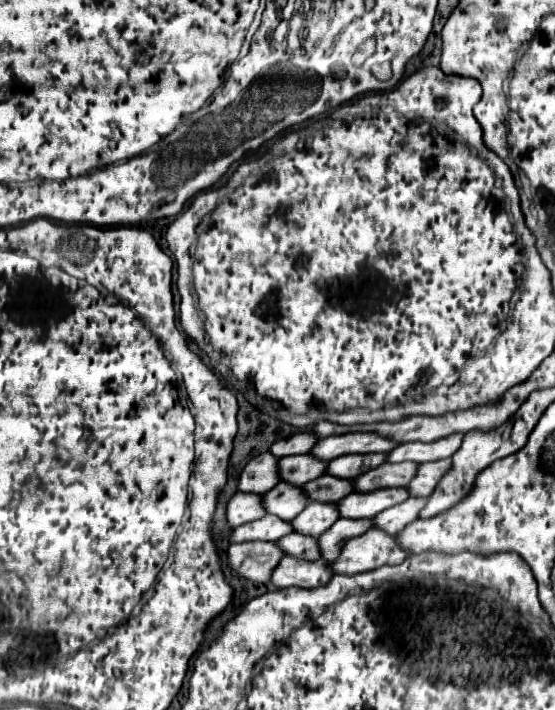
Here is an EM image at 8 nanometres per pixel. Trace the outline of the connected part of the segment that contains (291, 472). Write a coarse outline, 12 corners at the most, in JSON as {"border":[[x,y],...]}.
{"border":[[312,455],[278,461],[282,483],[302,487],[324,473],[326,463]]}

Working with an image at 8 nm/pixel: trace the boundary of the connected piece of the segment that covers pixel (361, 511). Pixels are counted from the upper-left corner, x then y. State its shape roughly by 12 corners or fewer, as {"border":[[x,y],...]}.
{"border":[[404,487],[350,493],[336,507],[340,517],[372,519],[408,499]]}

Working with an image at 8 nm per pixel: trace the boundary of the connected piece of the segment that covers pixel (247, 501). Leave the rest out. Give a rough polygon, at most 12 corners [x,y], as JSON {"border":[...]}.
{"border":[[236,493],[226,523],[238,527],[264,513],[258,495]]}

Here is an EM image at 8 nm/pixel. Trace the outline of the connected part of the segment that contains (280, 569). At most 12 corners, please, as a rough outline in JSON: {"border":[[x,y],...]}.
{"border":[[284,557],[270,583],[320,587],[334,575],[324,559]]}

